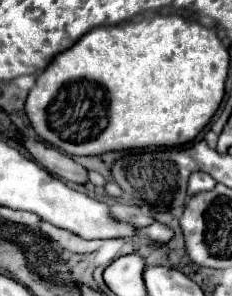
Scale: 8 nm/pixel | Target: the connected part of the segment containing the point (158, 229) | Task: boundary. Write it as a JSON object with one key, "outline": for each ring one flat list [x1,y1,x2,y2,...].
{"outline":[[153,223,145,229,139,229,137,233,139,233,139,237,143,237,147,241,159,241,159,243,167,243,173,237,173,231,161,223]]}

